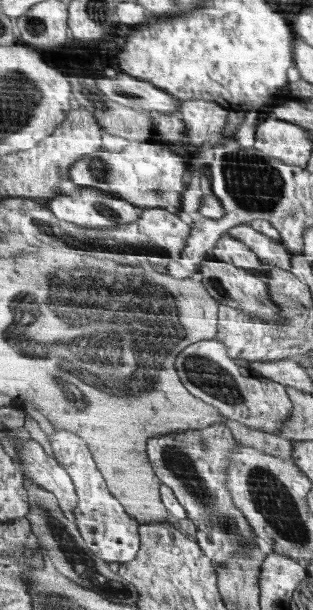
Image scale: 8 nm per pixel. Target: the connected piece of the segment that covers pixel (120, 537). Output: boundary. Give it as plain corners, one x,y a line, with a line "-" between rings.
53,431
49,435
53,455
59,463
70,473
78,491
79,507
75,508
76,524
80,529
86,544
93,553
107,563
120,565
133,561
141,548
140,524
130,514
125,513
123,505
115,499
107,489
107,483
97,469
87,443
69,431

